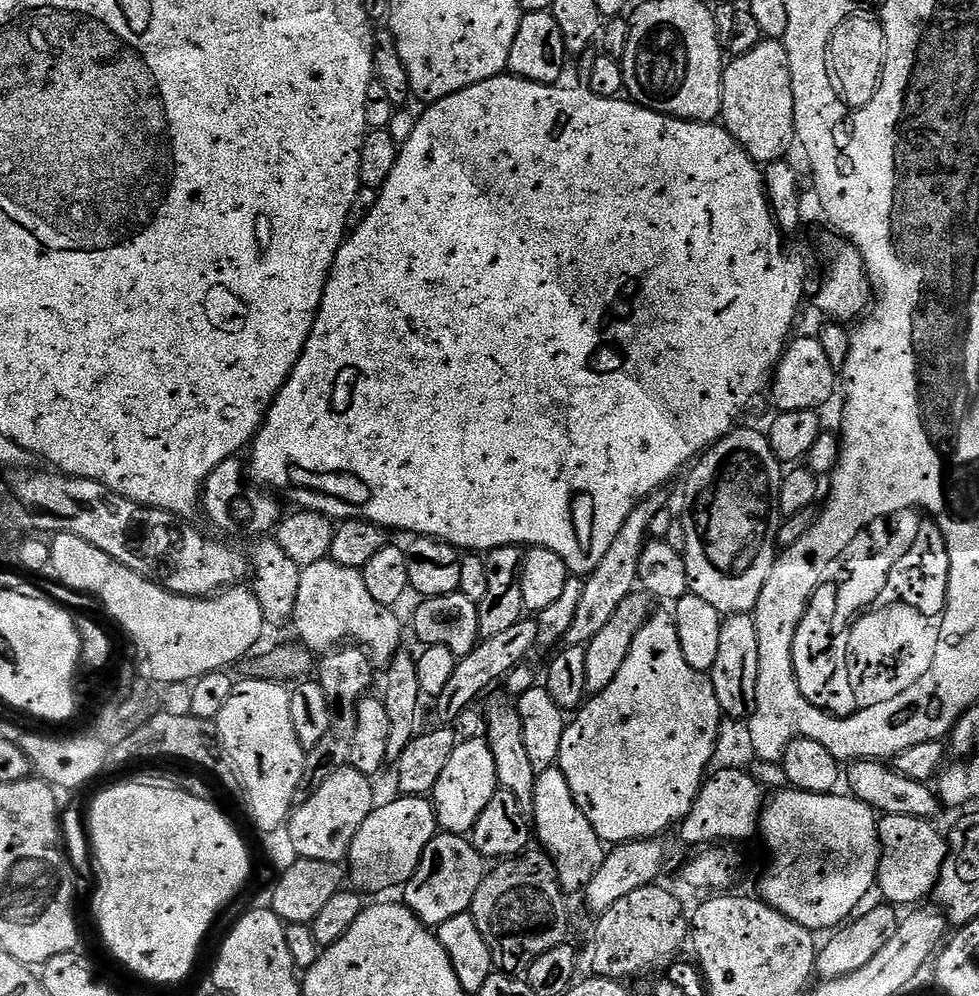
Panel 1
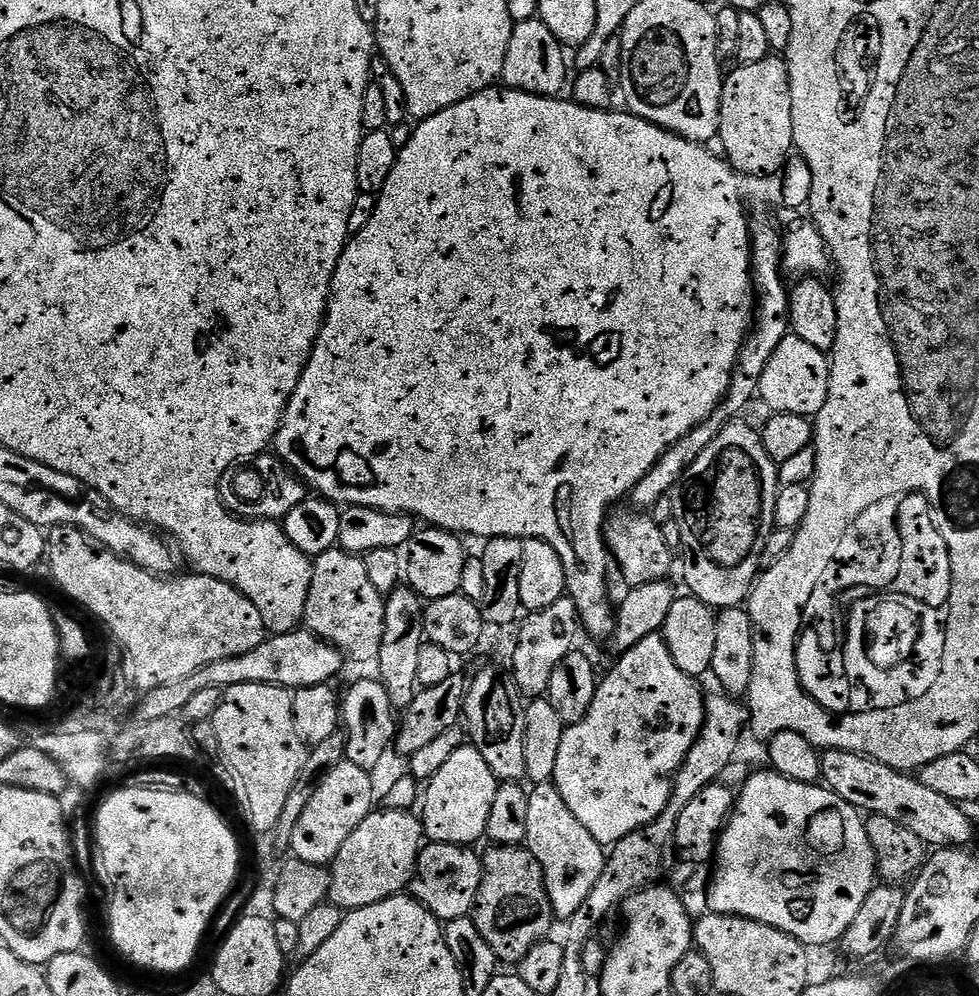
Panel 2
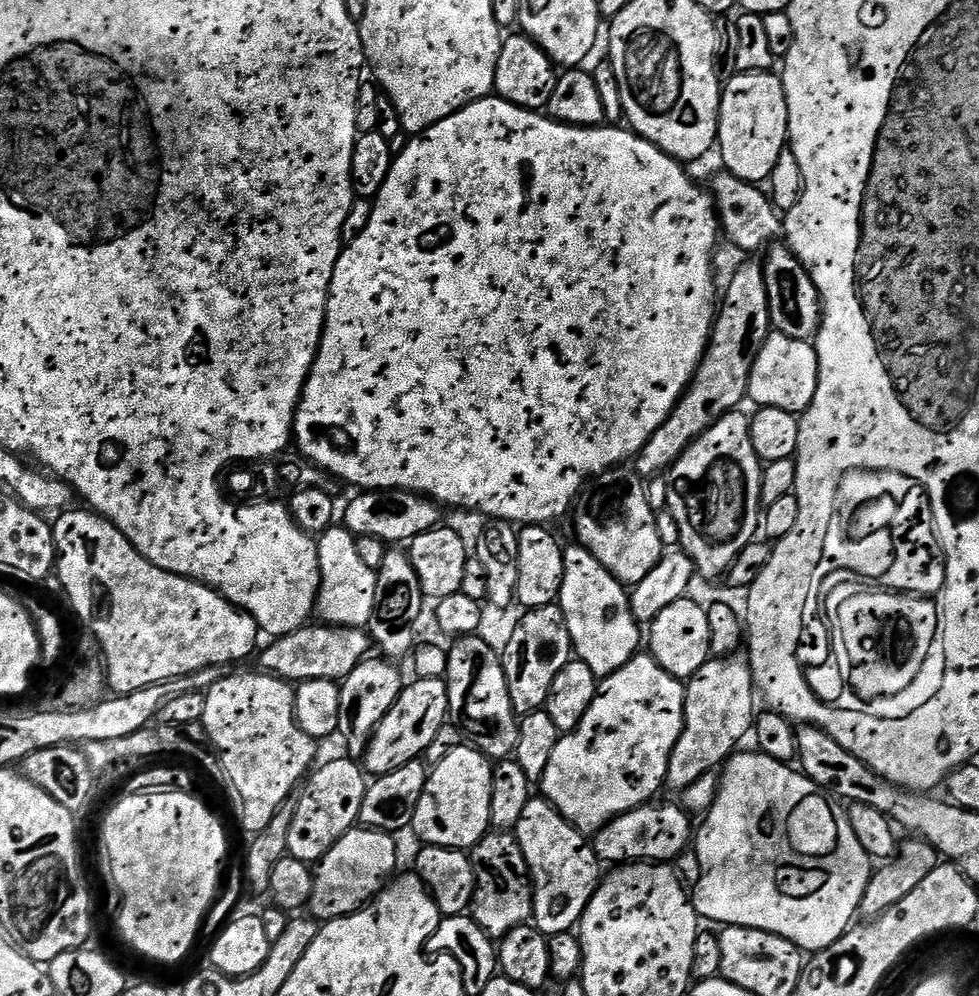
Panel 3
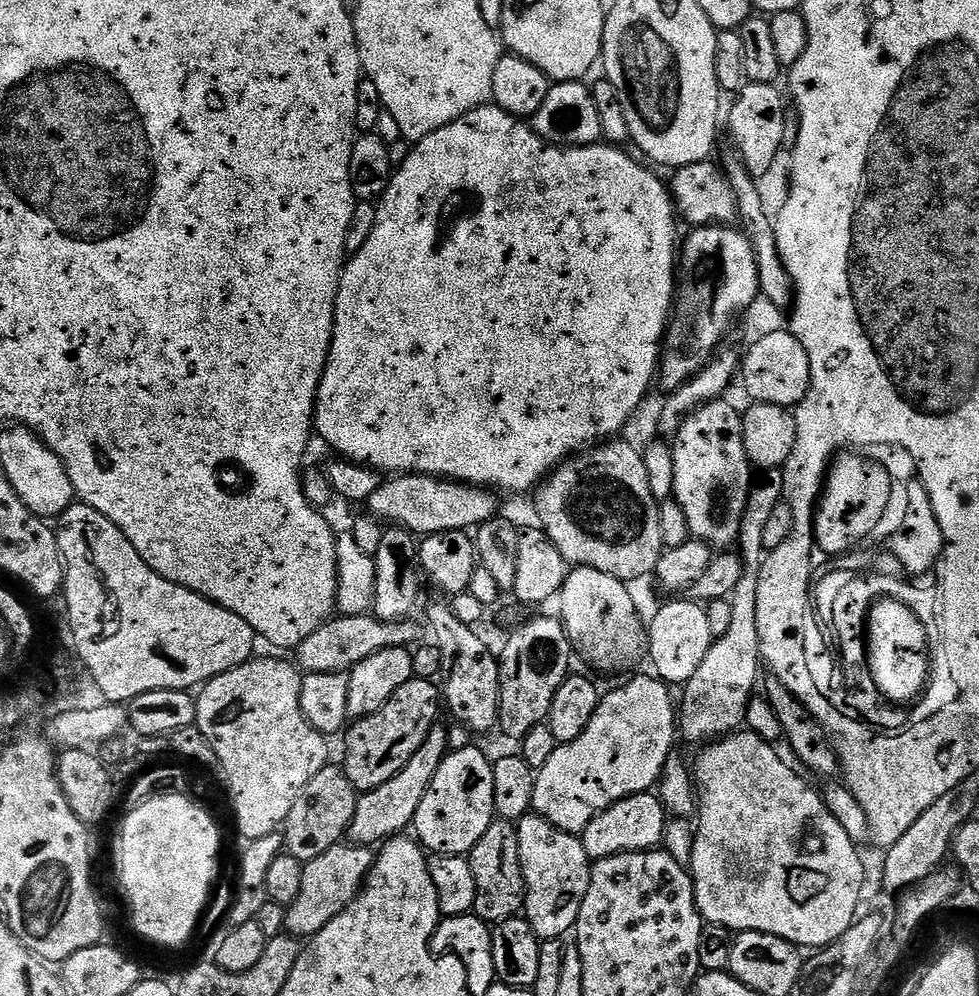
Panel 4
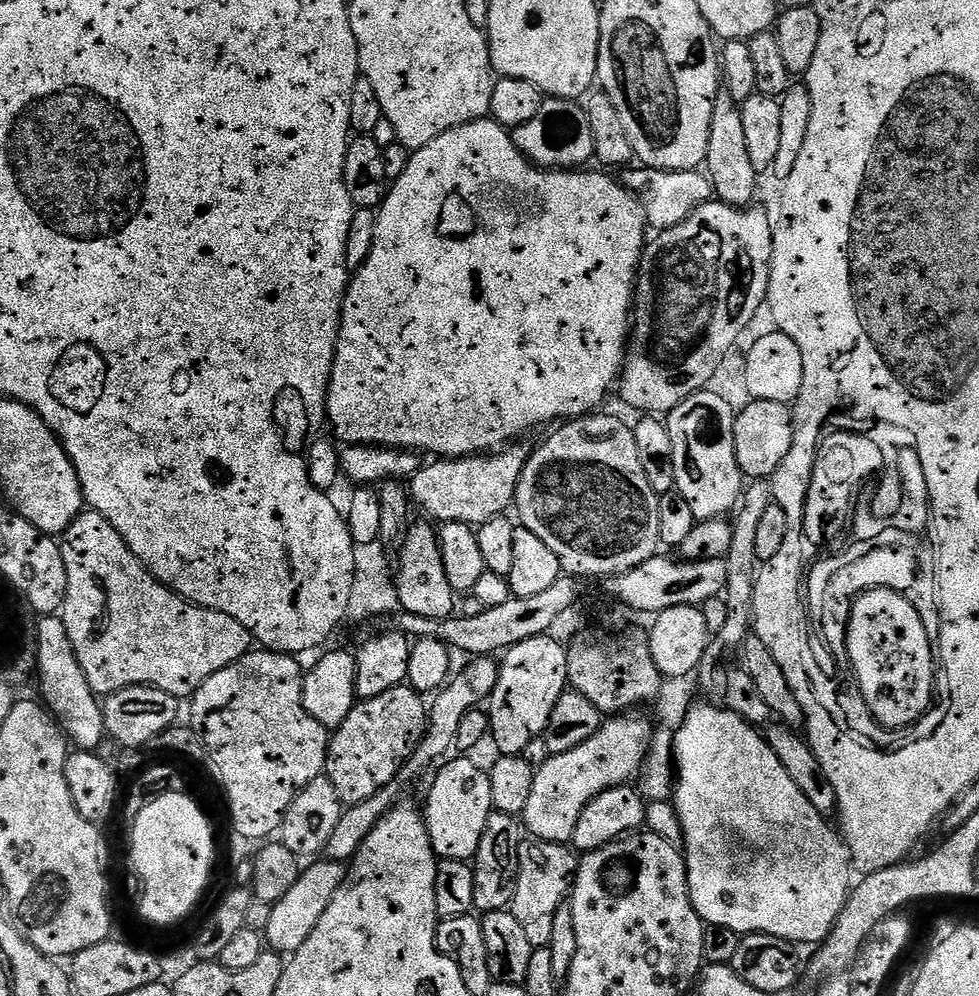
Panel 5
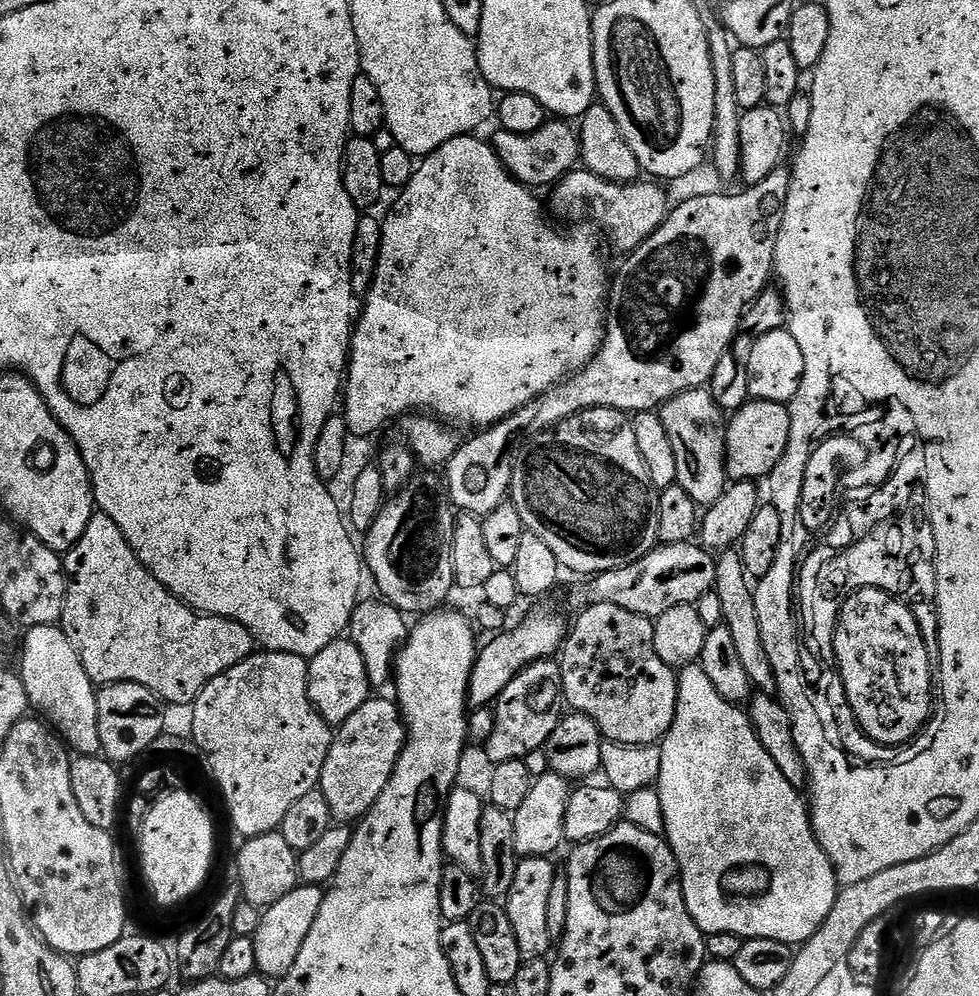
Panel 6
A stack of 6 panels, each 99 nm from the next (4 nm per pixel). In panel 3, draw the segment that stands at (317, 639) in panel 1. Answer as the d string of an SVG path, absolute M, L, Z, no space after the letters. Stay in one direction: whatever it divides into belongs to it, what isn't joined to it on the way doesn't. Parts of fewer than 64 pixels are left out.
M343 526L327 529L318 540L320 558L320 590L317 613L333 627L367 627L376 612L379 600L379 575L359 557L357 537Z

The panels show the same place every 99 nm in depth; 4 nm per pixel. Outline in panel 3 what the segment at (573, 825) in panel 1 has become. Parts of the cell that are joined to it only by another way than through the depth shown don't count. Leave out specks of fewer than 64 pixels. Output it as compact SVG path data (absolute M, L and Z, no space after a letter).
M543 798L528 800L526 810L522 810L522 818L515 826L514 835L522 846L522 854L528 863L528 870L532 874L534 927L547 937L560 935L563 932L572 932L579 925L582 914L588 903L591 902L596 889L600 887L602 879L602 871L600 872L602 861L596 856L589 837L578 831L573 824L568 824L566 818L562 818L560 811L549 800Z

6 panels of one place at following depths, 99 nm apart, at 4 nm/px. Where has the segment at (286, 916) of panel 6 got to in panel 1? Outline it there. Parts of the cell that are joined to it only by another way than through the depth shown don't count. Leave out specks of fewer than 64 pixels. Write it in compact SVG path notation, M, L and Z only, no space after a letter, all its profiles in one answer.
M403 794L397 795L397 797L397 800L392 800L389 804L382 805L381 808L380 805L373 807L372 813L366 818L366 822L362 822L358 834L354 834L354 842L348 851L346 868L350 873L351 883L353 880L357 884L353 885L361 893L384 892L387 888L403 889L414 874L414 870L418 870L418 862L422 858L426 846L430 846L430 842L438 835L436 807L433 806L431 799Z

